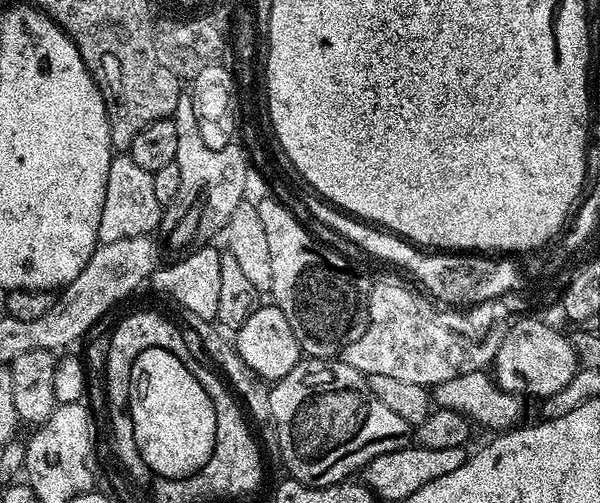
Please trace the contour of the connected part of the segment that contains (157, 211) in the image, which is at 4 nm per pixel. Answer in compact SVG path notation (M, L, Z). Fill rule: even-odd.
M131 154L113 155L110 174L106 174L106 202L102 202L102 218L98 218L100 244L118 242L122 238L138 238L155 233L160 226L162 205L154 195L154 178L142 170Z

